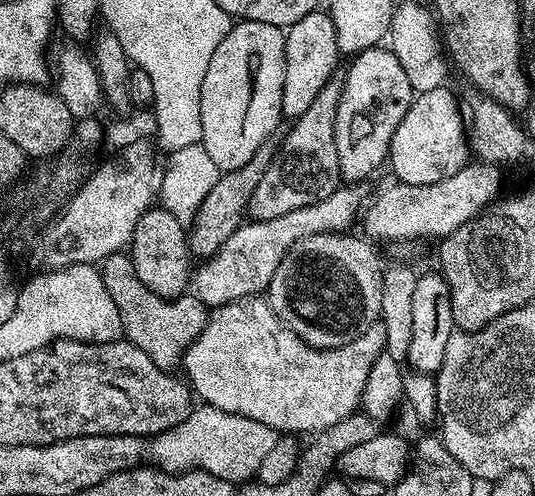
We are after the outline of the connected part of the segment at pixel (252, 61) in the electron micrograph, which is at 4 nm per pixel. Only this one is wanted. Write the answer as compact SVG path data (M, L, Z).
M242 20L216 46L200 86L202 144L221 173L236 170L259 149L264 138L283 123L285 31L268 22Z

